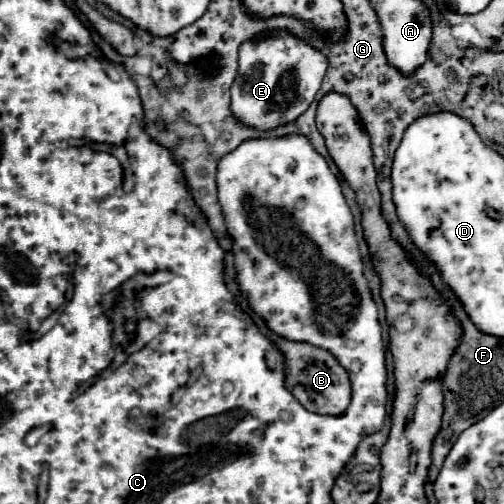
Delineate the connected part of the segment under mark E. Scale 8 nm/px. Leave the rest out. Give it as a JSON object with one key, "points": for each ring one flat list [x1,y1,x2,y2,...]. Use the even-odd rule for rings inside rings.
{"points":[[289,31,257,33,239,47,239,71,231,85,231,109,241,123,273,129,295,121,315,99,329,67,327,57]]}

